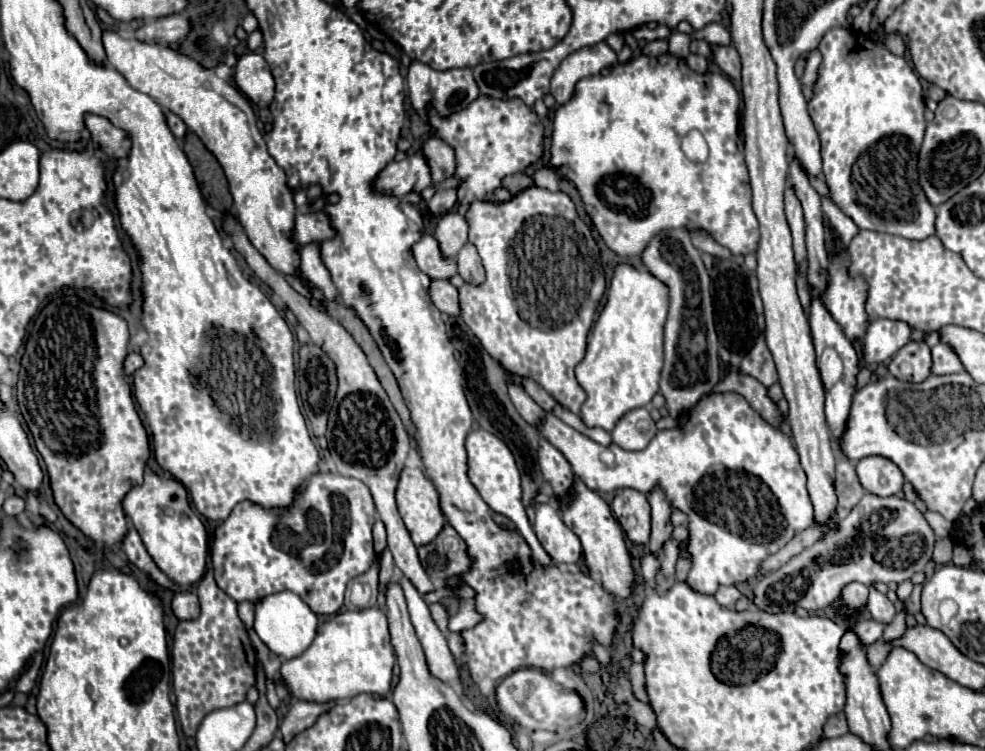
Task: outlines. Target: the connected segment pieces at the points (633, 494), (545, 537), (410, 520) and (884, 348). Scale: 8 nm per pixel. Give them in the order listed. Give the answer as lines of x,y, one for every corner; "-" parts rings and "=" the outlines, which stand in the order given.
624,488
616,494
612,502
612,512
616,514
626,536
636,544
648,544
650,540
650,504
646,496
638,490
=
552,504
536,506
534,532
552,562
576,564
582,558
582,544
578,542
578,536
562,522
560,512
=
404,468
402,470
398,488
396,488
396,506
410,532
410,538
416,546
432,542
446,524
446,520
442,518
442,510
438,506
438,492
434,490
434,484
430,482
430,478
426,478
422,468
=
876,320
862,338
862,358
866,364
888,362
904,344
910,342
910,328
904,322

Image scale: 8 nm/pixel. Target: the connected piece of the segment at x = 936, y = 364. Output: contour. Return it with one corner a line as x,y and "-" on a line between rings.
936,344
932,350
932,374
956,374
964,372
960,358
946,344

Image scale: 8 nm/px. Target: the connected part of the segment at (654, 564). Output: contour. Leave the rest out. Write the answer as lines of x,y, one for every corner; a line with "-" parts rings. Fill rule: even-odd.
646,552
642,558
642,576
644,576
644,582
648,584
648,588
654,588
654,576
656,576
658,568
660,568
658,556

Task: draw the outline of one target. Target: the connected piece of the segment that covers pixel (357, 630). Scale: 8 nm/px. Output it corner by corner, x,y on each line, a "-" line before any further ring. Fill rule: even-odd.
376,606
358,612
346,610
318,626
312,646
302,656
282,662
280,680
294,698
306,702
348,700
362,692
386,696
390,692
394,662
396,656
384,612

